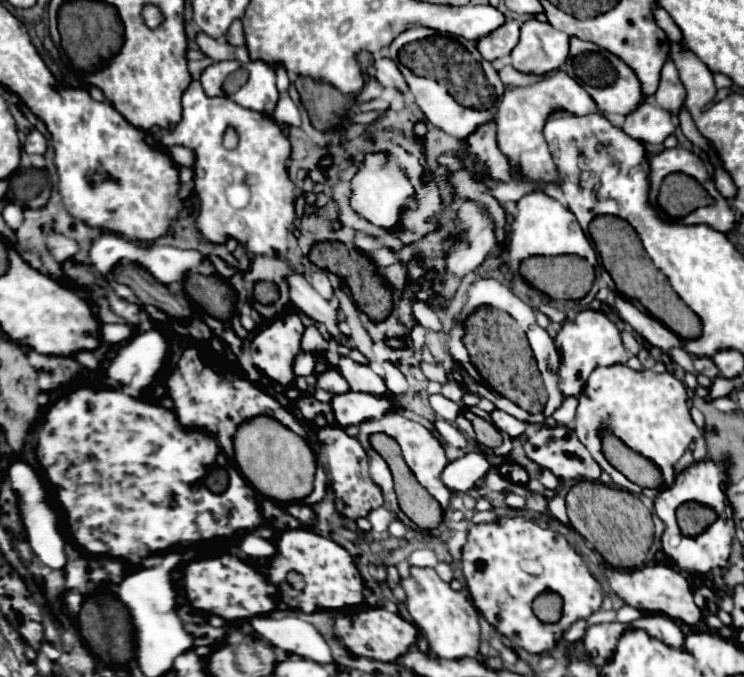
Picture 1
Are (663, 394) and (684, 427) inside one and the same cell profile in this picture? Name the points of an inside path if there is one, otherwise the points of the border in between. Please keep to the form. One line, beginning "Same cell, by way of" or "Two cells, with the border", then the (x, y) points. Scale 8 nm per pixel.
Same cell, by way of (671, 411)

